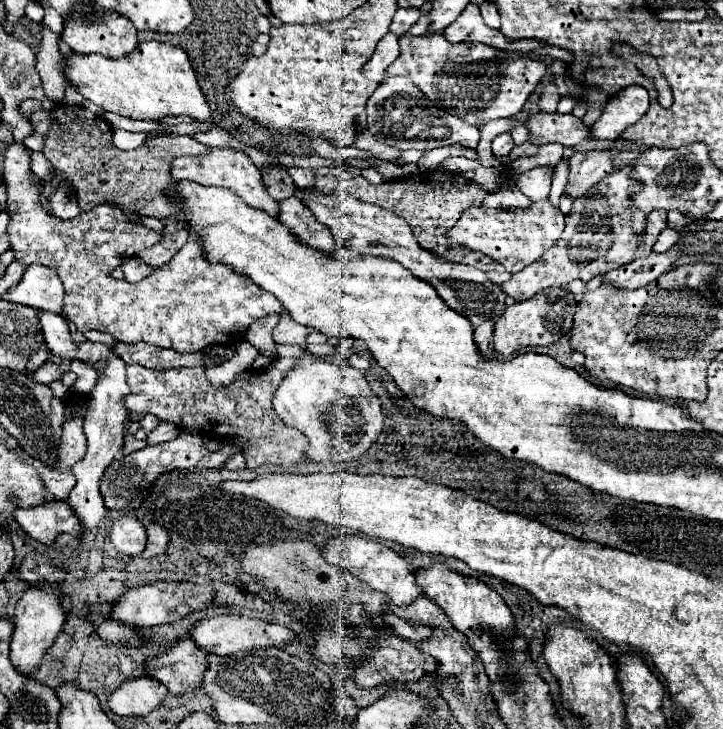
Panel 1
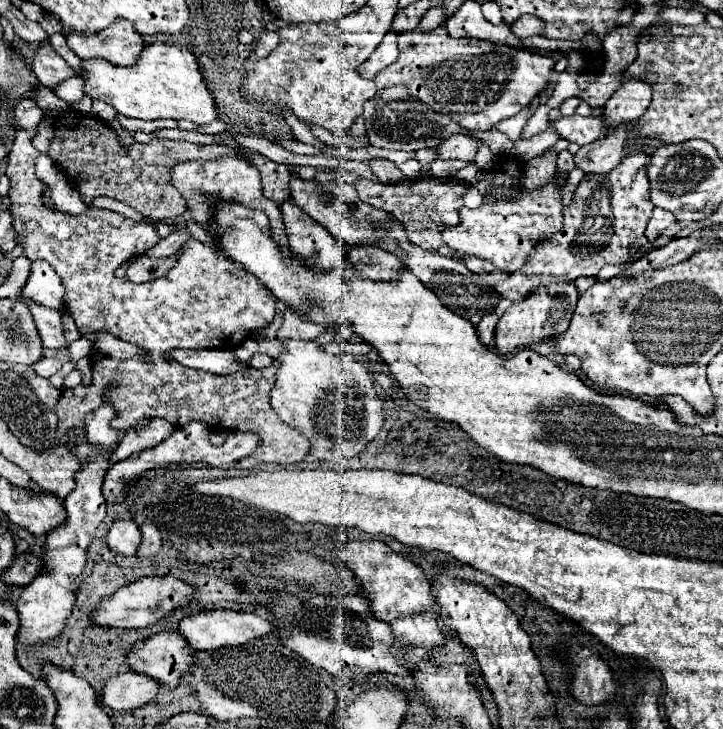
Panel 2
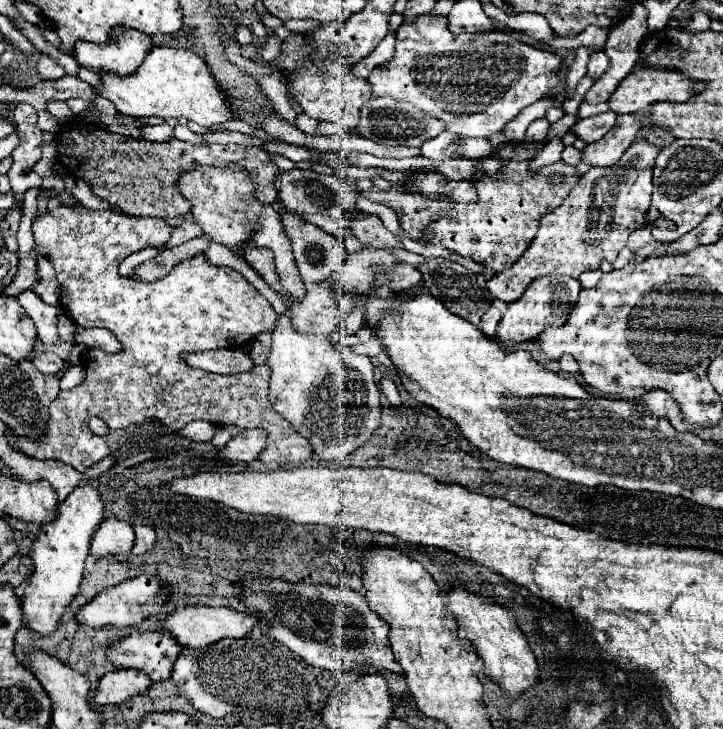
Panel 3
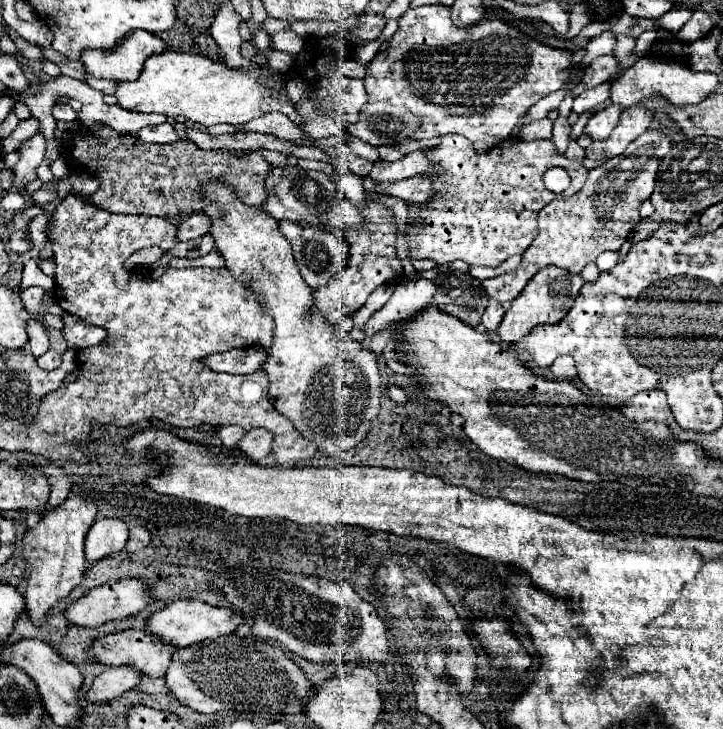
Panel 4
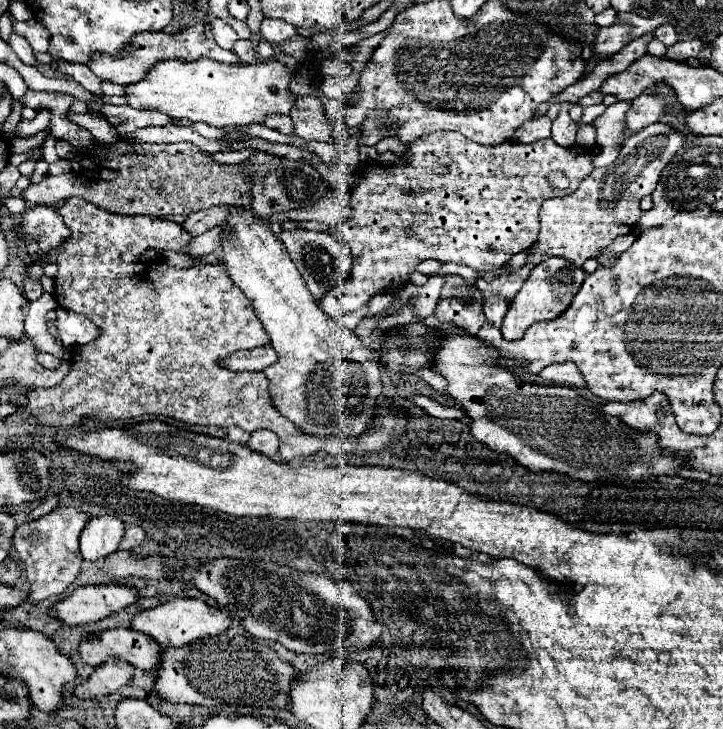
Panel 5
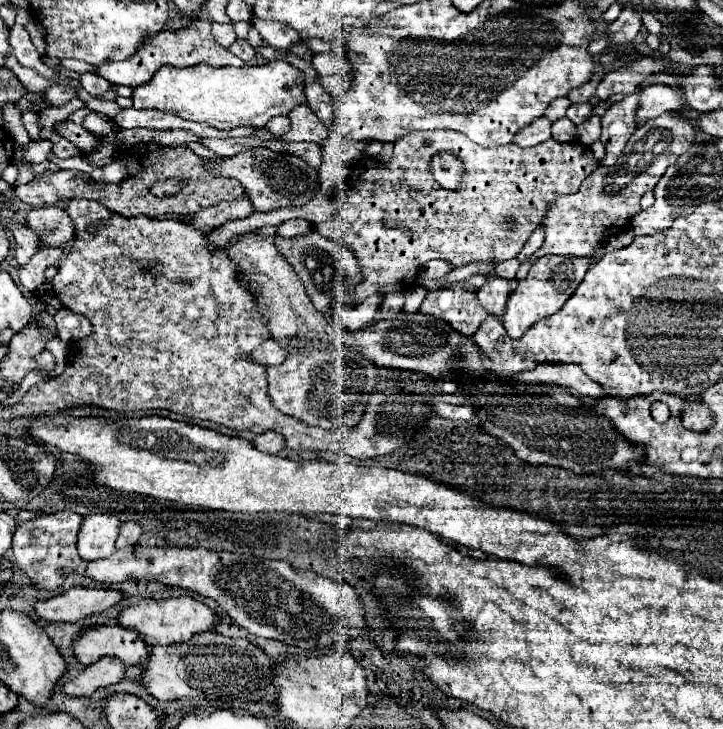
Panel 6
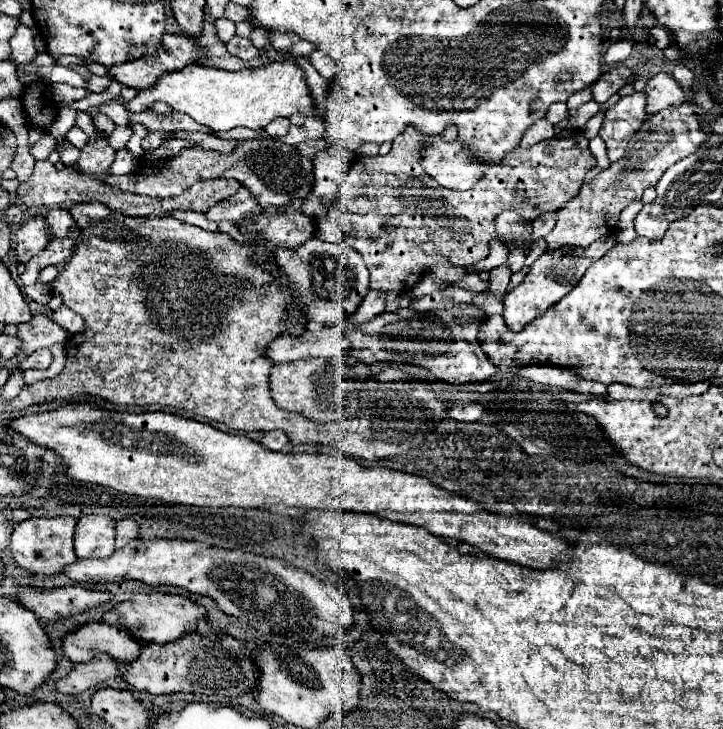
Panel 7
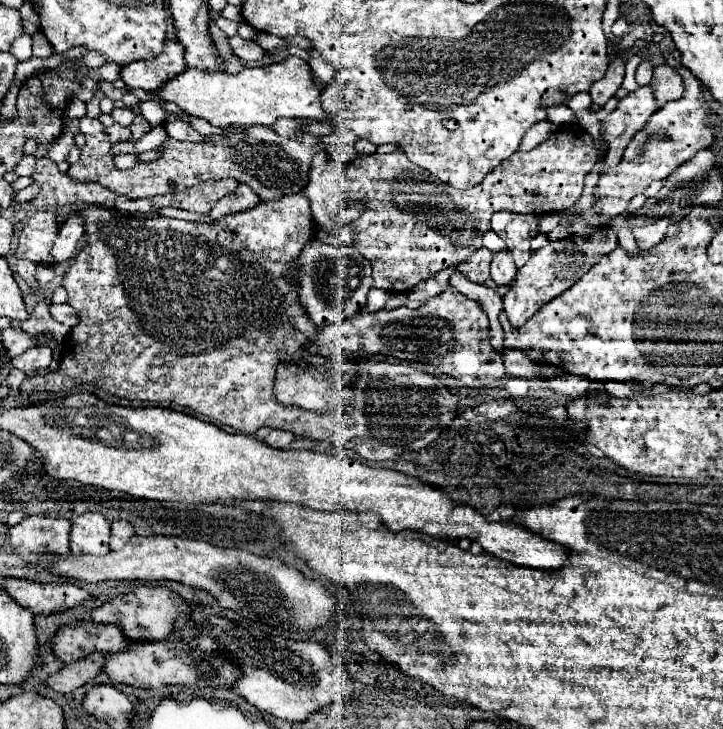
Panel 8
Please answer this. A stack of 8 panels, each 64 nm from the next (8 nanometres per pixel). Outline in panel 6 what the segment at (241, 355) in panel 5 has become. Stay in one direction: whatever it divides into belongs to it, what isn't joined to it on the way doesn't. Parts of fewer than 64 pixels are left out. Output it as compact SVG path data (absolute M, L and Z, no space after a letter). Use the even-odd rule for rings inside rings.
M270 338L260 348L250 352L248 360L252 360L254 364L270 366L270 364L282 364L284 356L288 356L288 352L284 352L284 348L280 348L280 344L276 344L276 340Z

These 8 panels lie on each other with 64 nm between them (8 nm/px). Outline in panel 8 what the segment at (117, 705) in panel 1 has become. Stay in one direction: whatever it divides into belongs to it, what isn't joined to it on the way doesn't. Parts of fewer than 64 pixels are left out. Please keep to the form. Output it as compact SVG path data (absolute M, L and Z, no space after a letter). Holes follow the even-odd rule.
M94 652L92 656L86 656L76 664L66 664L58 674L50 676L48 686L60 694L70 694L76 688L90 684L98 674L102 674L104 662L106 662L106 654Z

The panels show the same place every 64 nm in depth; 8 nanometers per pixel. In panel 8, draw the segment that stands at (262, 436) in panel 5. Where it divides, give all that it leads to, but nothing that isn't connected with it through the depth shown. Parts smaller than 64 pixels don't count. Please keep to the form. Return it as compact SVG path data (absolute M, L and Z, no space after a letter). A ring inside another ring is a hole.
M272 430L272 432L270 432L266 438L264 438L264 442L266 442L268 446L272 446L272 448L278 448L278 450L284 450L284 448L288 448L292 440L294 440L292 432L284 432L284 430Z

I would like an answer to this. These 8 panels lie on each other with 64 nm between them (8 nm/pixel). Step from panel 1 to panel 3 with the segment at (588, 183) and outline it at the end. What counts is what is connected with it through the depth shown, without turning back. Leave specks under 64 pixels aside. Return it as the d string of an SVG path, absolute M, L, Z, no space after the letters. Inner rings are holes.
M620 116L616 120L616 126L602 140L592 142L582 150L582 162L600 168L614 166L626 152L626 148L634 142L638 132L640 132L638 116Z

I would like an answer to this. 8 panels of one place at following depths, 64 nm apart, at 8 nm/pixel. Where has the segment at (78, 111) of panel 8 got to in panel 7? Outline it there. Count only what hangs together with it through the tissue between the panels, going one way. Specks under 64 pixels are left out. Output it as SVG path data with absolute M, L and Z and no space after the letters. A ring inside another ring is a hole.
M68 106L60 108L60 114L58 114L58 118L54 120L54 124L52 124L52 128L50 128L50 134L52 134L56 140L64 138L64 136L68 134L68 130L74 126L76 114L78 114L78 112L72 110L72 108L68 108Z

